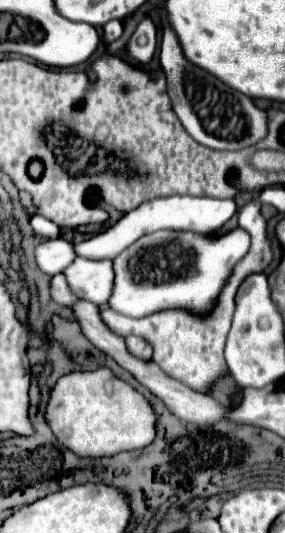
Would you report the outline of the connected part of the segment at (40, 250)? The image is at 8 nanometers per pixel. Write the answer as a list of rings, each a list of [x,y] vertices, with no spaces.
[[[63,238],[45,240],[35,248],[35,262],[49,276],[63,272],[63,268],[67,268],[71,260],[75,260],[73,244]]]

